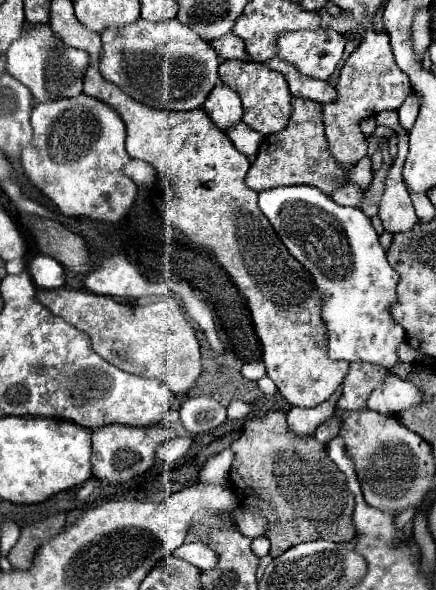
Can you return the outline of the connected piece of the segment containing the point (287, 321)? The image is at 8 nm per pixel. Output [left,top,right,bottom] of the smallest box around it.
[84,64,348,408]

